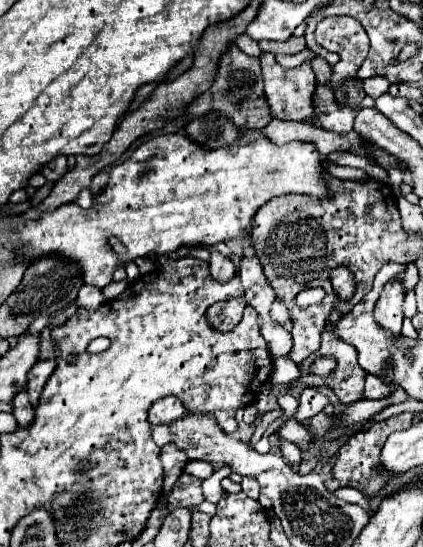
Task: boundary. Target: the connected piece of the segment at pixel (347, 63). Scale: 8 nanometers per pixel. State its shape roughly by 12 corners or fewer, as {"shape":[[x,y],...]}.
{"shape":[[350,16],[324,17],[315,37],[341,55],[331,83],[340,89],[368,55],[368,35]]}

